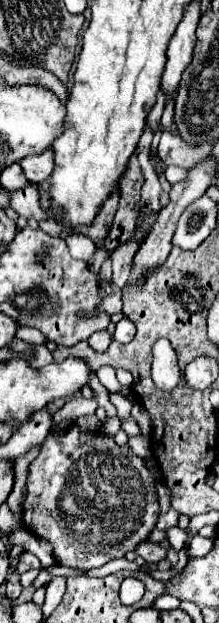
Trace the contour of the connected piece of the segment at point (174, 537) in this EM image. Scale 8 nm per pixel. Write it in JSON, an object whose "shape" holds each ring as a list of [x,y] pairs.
{"shape":[[[180,527],[166,529],[166,537],[168,537],[168,541],[170,541],[174,551],[180,551],[184,547],[184,543],[188,541],[188,533],[184,529],[180,529]]]}

